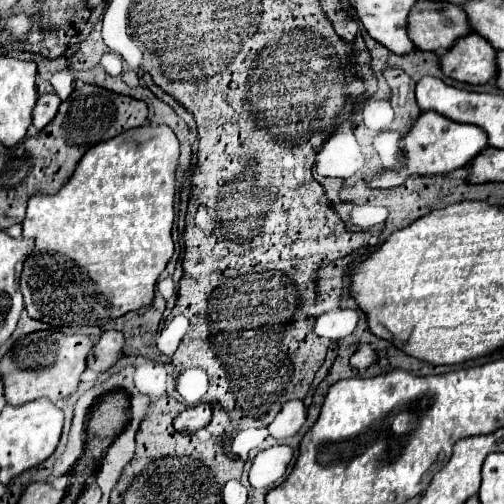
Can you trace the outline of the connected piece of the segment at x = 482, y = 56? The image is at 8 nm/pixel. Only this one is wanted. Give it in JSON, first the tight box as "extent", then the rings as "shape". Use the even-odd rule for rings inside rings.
{"extent":[440,34,496,84],"shape":[[[468,34],[440,56],[440,66],[452,80],[486,84],[496,78],[496,50],[482,36]]]}

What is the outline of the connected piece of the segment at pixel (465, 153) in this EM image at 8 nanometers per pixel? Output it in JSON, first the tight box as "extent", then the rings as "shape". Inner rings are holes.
{"extent":[368,110,488,188],"shape":[[[434,110],[422,112],[418,120],[412,124],[412,128],[404,134],[402,140],[404,144],[402,144],[400,166],[386,168],[380,174],[376,174],[376,178],[368,184],[370,188],[396,188],[412,174],[420,174],[420,176],[446,174],[456,168],[464,168],[472,162],[476,154],[480,154],[480,150],[488,146],[488,136],[480,126],[452,122],[450,118],[444,118],[442,114],[436,114]]]}

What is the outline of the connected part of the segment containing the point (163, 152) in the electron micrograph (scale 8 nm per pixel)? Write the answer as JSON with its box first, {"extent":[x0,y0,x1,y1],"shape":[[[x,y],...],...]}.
{"extent":[20,126,178,326],"shape":[[[140,126],[88,150],[72,178],[56,196],[38,194],[28,200],[22,236],[36,242],[24,262],[20,290],[30,318],[50,326],[92,326],[150,306],[154,286],[174,254],[174,192],[178,138],[170,126]]]}

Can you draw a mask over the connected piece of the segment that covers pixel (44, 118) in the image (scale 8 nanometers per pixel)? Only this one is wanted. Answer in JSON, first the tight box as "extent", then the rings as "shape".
{"extent":[32,94,60,130],"shape":[[[44,94],[38,98],[36,106],[34,106],[34,114],[32,114],[32,124],[36,130],[42,130],[58,112],[60,106],[60,98],[56,94]]]}

